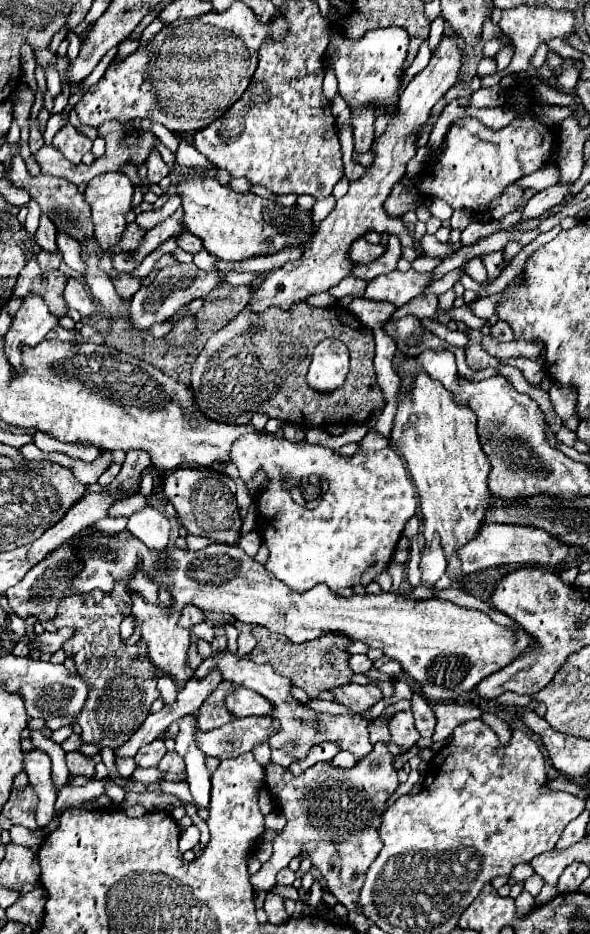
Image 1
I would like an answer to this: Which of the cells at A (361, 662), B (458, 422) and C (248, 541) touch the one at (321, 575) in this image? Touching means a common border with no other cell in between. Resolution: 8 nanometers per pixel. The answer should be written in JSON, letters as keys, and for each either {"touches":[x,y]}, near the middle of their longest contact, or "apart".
{"A":"apart","B":{"touches":[409,478]},"C":{"touches":[260,536]}}

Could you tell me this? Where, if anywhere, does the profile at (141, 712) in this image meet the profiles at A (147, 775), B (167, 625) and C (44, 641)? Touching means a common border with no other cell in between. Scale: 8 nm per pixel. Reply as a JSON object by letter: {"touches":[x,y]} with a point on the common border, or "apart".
{"A":"apart","B":{"touches":[148,652]},"C":{"touches":[71,634]}}

